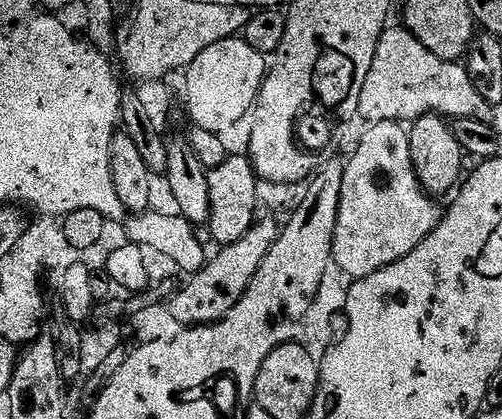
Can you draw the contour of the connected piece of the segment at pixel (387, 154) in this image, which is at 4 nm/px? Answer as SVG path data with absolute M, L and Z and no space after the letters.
M399 121L370 124L363 134L362 141L354 148L354 153L345 161L343 193L340 195L340 210L336 214L336 234L332 242L334 261L341 275L350 276L351 281L363 280L366 276L376 274L384 266L392 262L400 262L438 224L440 208L436 205L435 197L428 195L422 189L416 170L412 166L412 150L410 149L409 131Z

